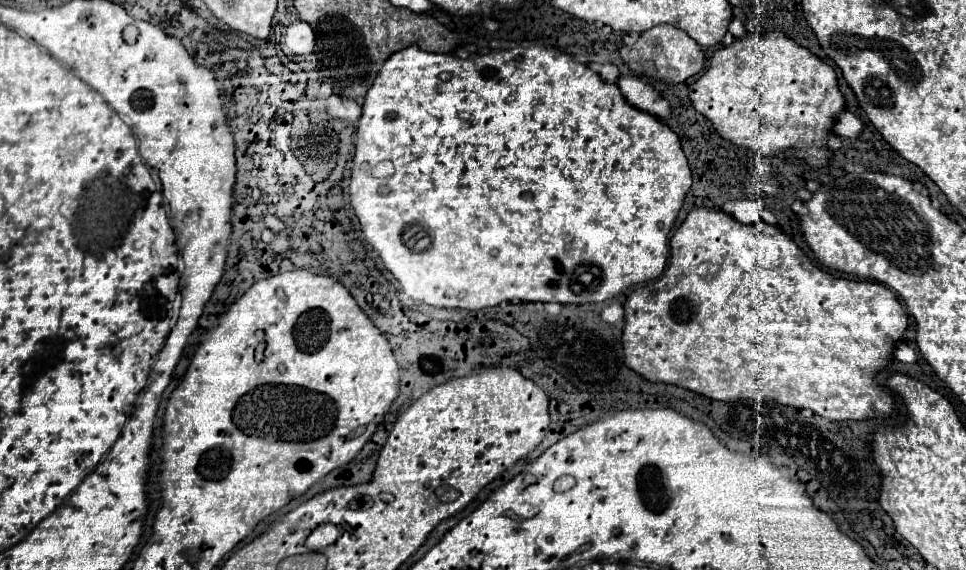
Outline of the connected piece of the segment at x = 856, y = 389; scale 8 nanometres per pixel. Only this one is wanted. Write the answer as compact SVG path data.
M695 209L687 215L683 225L671 237L671 259L667 271L649 287L633 291L625 301L625 327L623 327L623 353L625 365L645 377L647 381L671 383L705 395L715 401L735 403L743 399L773 399L781 405L795 407L795 409L811 409L815 415L833 421L863 421L873 417L891 417L895 413L895 403L891 393L887 393L875 381L875 375L887 369L889 361L893 359L897 341L903 341L903 335L909 327L909 317L897 297L879 283L871 281L851 281L839 275L827 273L821 267L813 265L809 257L777 227L773 225L741 225L731 215L723 211L709 211L709 209Z

